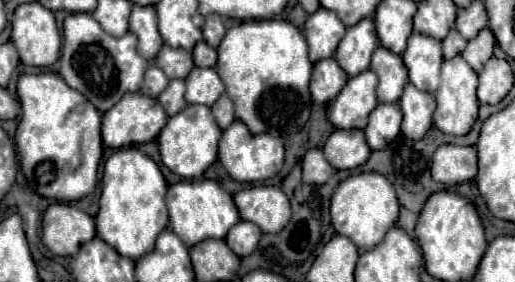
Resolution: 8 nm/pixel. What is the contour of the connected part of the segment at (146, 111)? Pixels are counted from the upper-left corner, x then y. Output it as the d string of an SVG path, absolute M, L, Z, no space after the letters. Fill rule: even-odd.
M125 93L125 97L121 97L121 101L103 115L103 129L101 129L103 145L121 149L121 147L149 143L157 139L165 123L167 123L167 113L161 109L157 99L147 97L143 93Z

